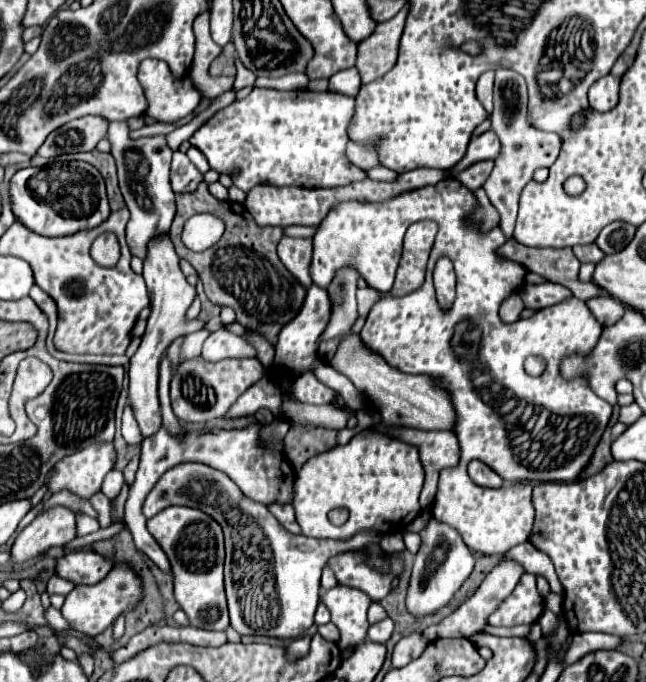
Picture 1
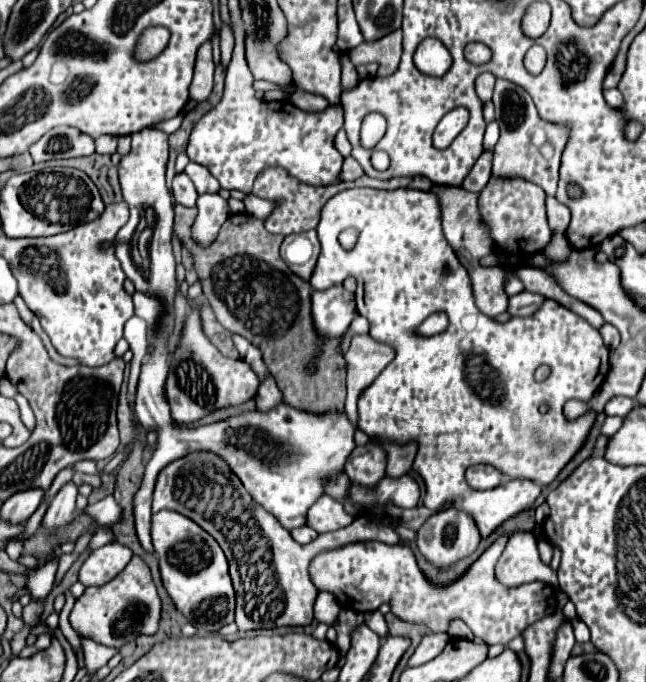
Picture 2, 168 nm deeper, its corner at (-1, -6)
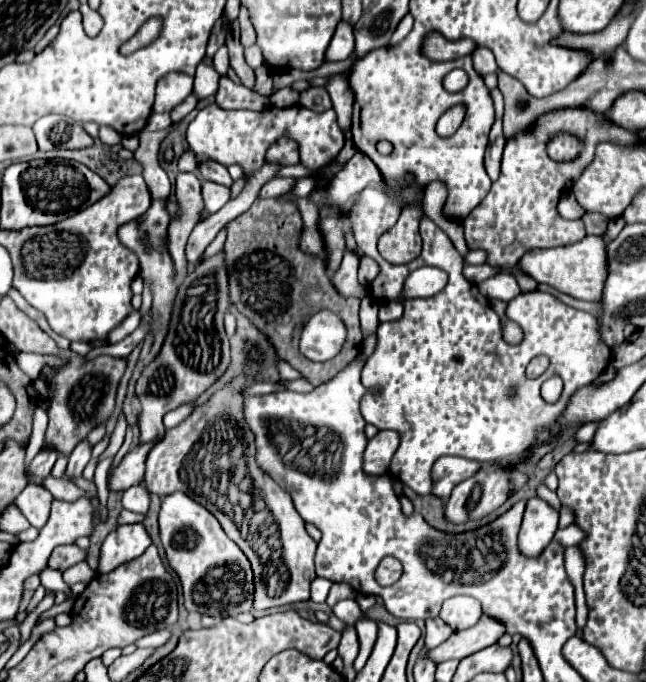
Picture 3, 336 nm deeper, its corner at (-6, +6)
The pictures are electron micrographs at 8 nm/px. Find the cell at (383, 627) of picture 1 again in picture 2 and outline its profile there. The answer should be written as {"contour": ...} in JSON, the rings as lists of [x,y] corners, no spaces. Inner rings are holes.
{"contour":[[[379,610],[365,614],[365,624],[367,624],[375,634],[379,634],[381,638],[387,638],[387,636],[389,636],[389,632],[387,632],[387,622],[385,622],[385,618],[383,618],[383,614],[381,614]]]}

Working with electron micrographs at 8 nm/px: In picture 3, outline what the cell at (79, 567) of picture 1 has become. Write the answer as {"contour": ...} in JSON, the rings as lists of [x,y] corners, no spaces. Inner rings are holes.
{"contour":[[[144,524],[120,526],[118,530],[110,532],[102,544],[98,574],[110,572],[112,568],[118,568],[120,564],[142,556],[142,552],[146,552],[146,548],[150,544],[152,544],[152,540],[150,540]]]}

